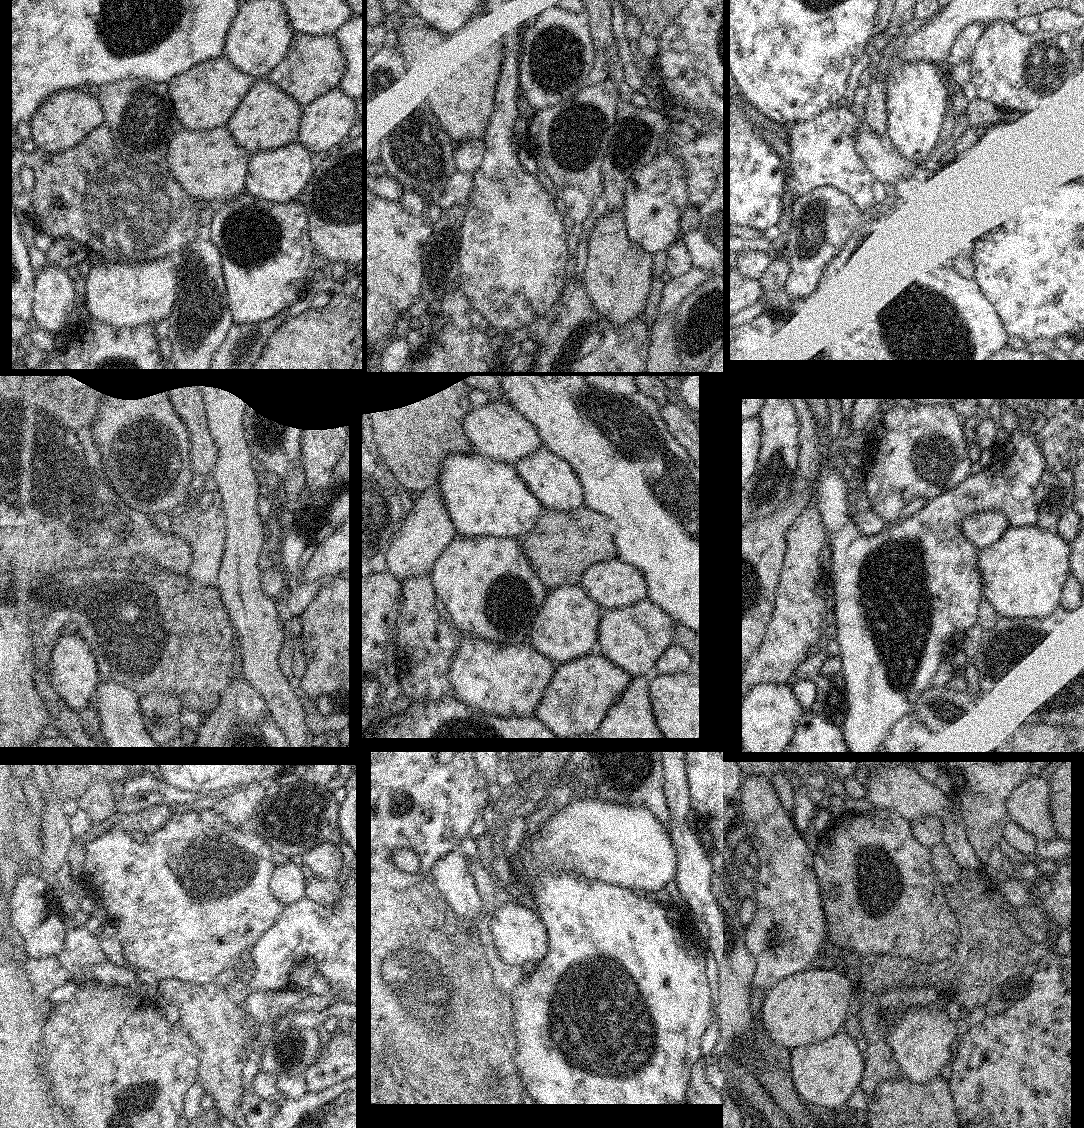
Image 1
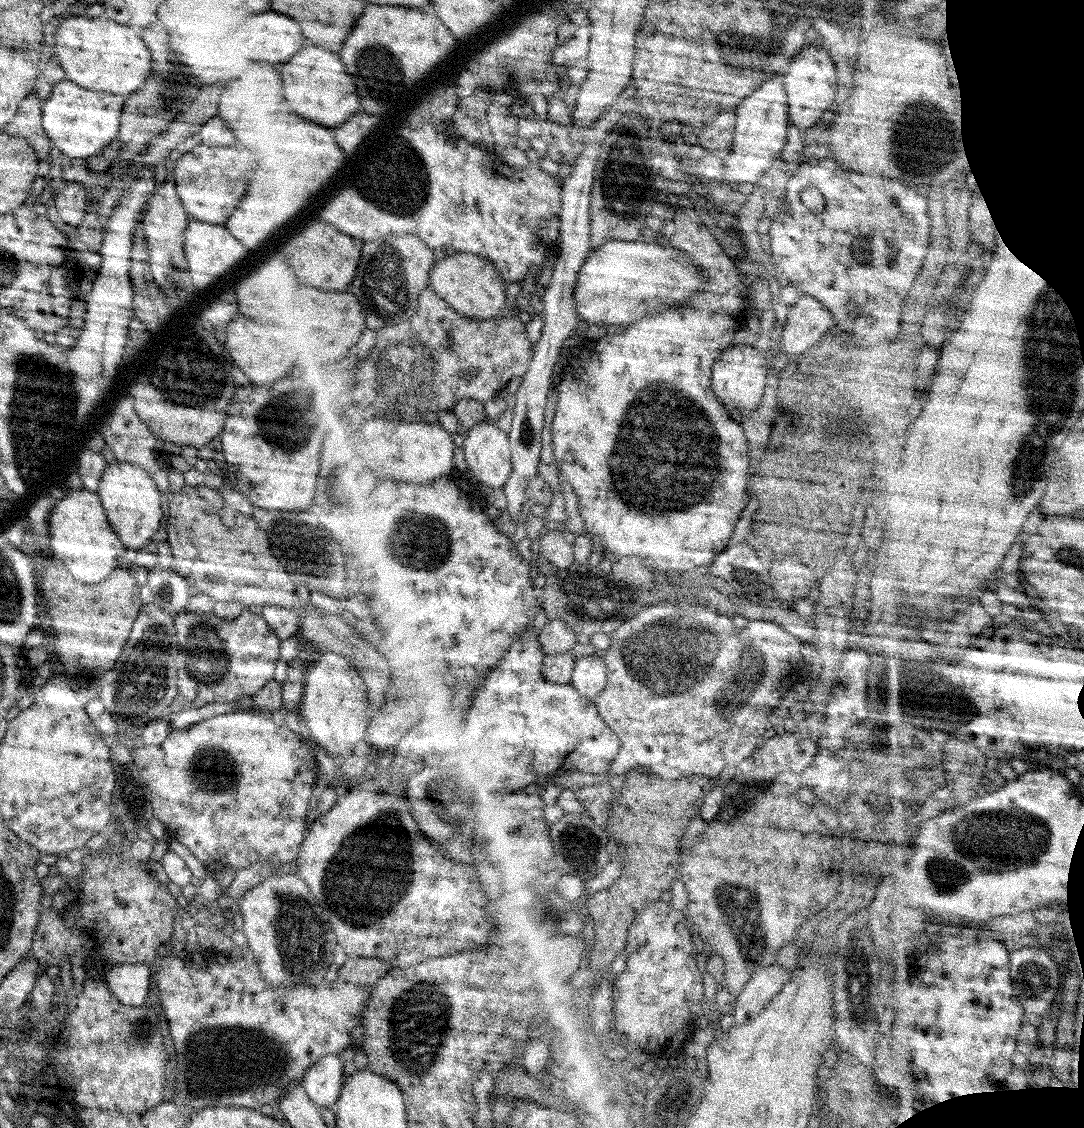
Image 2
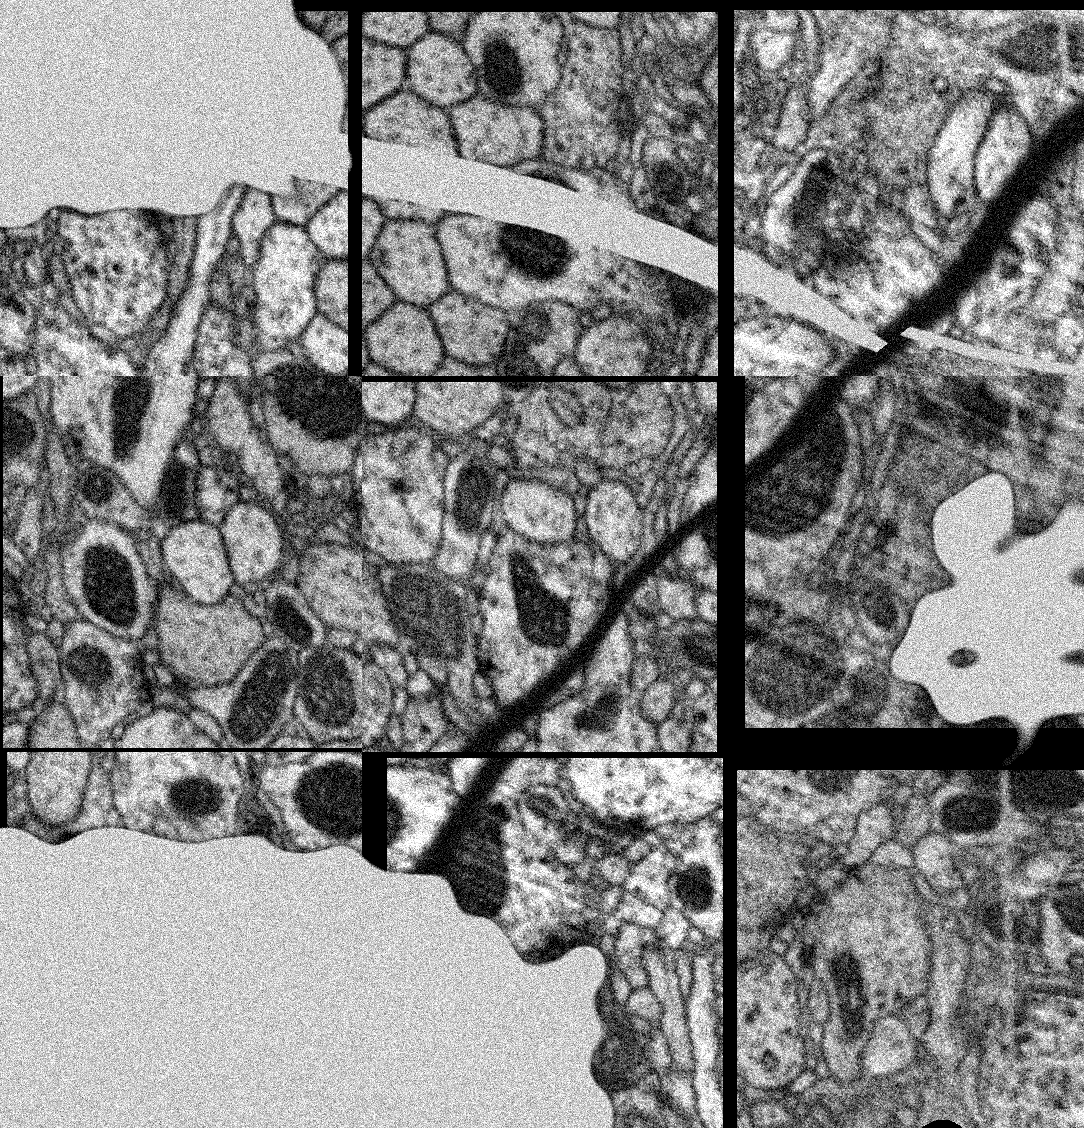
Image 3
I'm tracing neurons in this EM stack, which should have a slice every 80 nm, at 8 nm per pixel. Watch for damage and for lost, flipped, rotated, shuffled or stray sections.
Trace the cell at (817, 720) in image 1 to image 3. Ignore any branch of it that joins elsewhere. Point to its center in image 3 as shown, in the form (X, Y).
(196, 556)

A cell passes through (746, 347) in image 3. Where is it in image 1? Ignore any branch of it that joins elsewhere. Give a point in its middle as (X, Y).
(611, 844)

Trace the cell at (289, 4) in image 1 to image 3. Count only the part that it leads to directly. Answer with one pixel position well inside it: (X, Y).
(339, 230)

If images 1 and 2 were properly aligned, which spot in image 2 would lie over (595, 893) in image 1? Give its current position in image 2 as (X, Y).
(667, 331)

